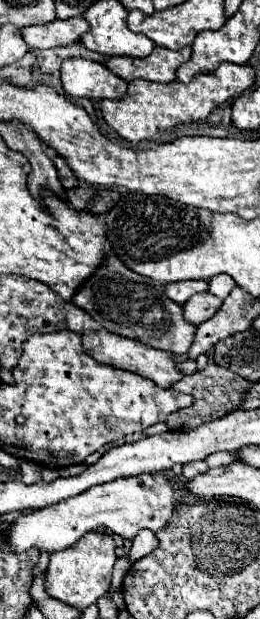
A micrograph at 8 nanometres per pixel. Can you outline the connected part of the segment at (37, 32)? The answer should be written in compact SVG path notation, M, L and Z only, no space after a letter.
M83 17L73 19L55 19L45 25L37 27L23 27L23 39L31 49L51 49L51 47L63 47L79 41L79 37L89 29L87 21Z

